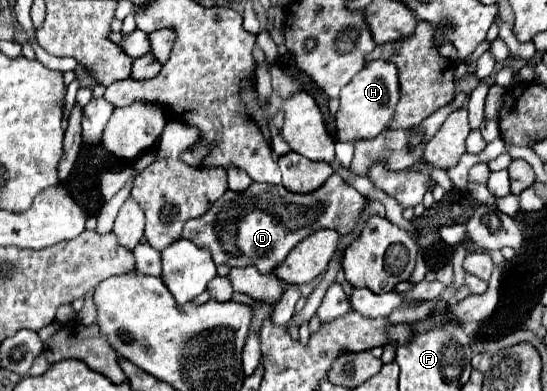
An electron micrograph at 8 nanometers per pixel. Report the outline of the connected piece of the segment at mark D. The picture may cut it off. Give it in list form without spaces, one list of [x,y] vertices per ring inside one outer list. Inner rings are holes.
[[[331,175],[323,187],[313,193],[289,193],[281,185],[253,183],[243,193],[225,191],[221,199],[213,203],[209,213],[185,223],[183,237],[209,249],[215,265],[229,263],[231,267],[253,265],[261,273],[273,273],[273,269],[287,257],[287,253],[307,235],[317,229],[335,229],[339,235],[347,235],[357,223],[367,197],[355,187],[345,185],[339,175]],[[235,237],[235,243],[231,243]]]

